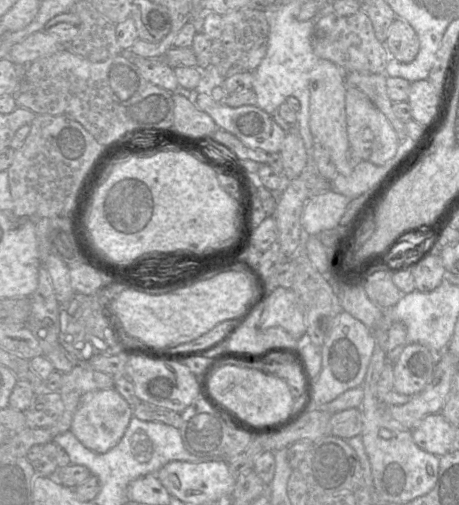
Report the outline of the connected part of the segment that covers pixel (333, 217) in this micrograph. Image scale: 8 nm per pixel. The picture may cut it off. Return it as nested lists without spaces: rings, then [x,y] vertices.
[[[330,190],[308,199],[302,213],[305,236],[318,236],[324,231],[338,228],[351,199]]]

